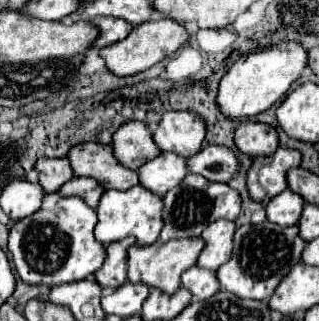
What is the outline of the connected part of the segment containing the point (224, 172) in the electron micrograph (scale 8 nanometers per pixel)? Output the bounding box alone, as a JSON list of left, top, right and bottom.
[187,145,241,183]

